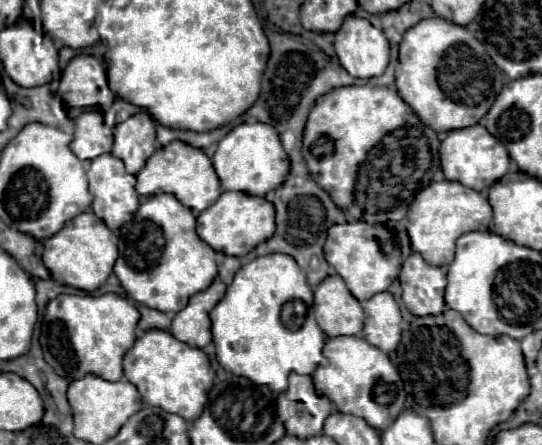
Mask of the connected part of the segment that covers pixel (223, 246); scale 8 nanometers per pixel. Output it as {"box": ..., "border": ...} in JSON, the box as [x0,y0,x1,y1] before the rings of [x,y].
{"box":[197,193,273,255],"border":[[[221,193],[221,197],[197,217],[197,235],[215,251],[221,251],[225,255],[247,255],[259,243],[267,241],[273,231],[273,203],[269,203],[265,197],[253,197],[245,193]]]}

